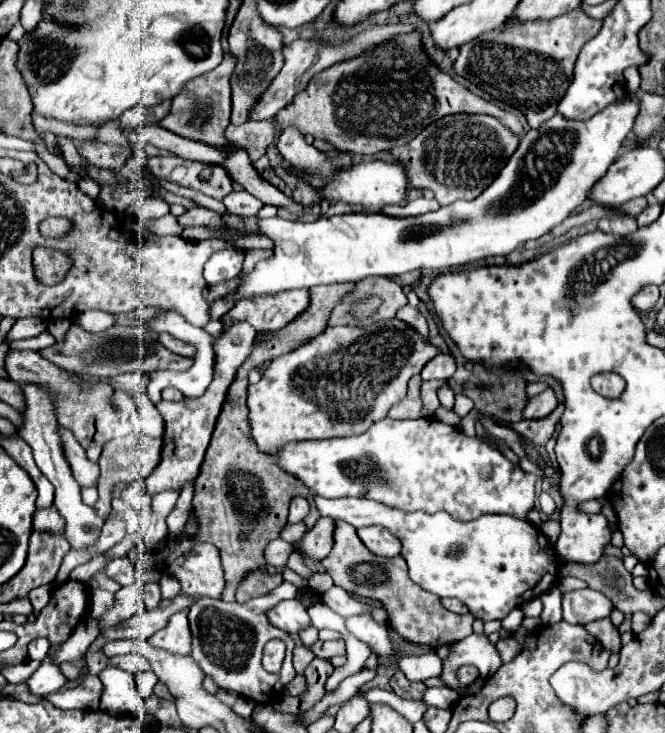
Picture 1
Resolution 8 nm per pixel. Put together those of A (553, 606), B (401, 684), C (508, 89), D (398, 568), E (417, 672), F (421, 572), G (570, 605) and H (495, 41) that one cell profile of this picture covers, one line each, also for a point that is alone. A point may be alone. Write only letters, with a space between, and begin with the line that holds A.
A
B
C H
D
E
F
G

